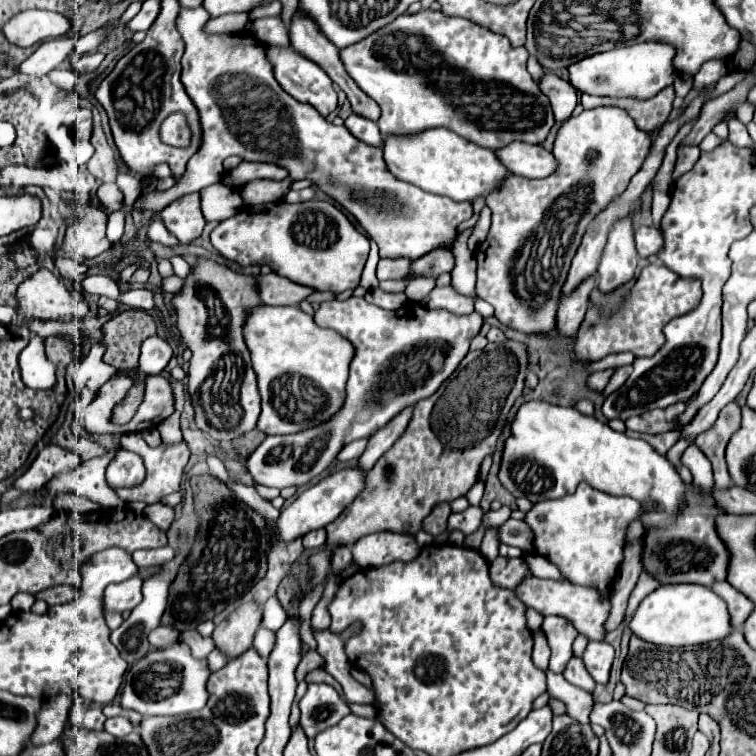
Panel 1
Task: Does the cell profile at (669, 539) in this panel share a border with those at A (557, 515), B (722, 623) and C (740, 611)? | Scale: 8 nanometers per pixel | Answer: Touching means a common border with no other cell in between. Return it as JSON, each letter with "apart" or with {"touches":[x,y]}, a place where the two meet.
{"A":{"touches":[595,489]},"B":{"touches":[686,583]},"C":{"touches":[718,582]}}

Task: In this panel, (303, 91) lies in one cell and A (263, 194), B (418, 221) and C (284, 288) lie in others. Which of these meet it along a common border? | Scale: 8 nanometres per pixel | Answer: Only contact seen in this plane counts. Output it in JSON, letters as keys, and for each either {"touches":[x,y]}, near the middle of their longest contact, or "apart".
{"A":"apart","B":{"touches":[286,91]},"C":"apart"}

